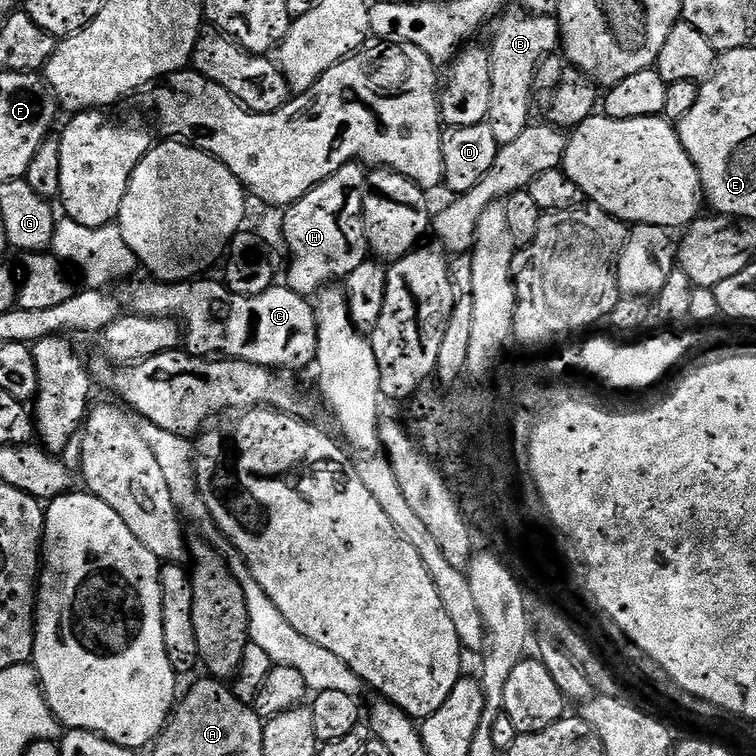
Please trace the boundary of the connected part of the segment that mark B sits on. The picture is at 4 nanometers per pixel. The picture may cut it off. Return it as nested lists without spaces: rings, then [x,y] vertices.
[[[513,6],[500,20],[496,37],[490,43],[492,65],[490,66],[490,114],[487,123],[494,130],[499,144],[514,142],[530,123],[528,115],[534,112],[532,103],[532,79],[543,60],[561,47],[560,21],[552,14],[526,12]]]

